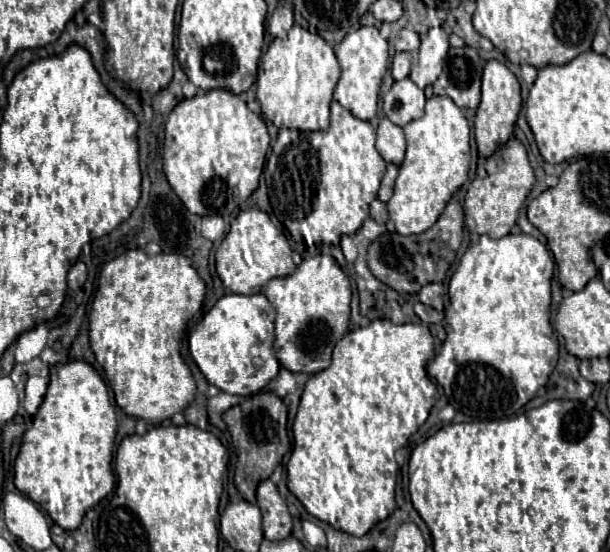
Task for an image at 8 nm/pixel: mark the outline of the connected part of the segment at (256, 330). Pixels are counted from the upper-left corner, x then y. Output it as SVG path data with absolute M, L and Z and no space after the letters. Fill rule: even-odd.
M225 295L189 337L191 357L207 381L231 395L259 393L281 369L275 351L275 309L265 295Z

